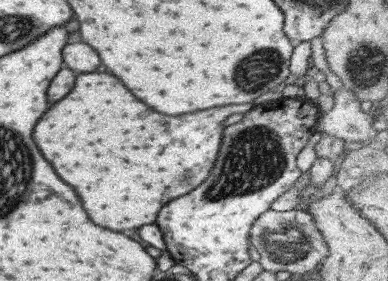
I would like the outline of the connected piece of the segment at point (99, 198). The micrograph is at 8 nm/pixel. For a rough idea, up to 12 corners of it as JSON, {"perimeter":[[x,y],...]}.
{"perimeter":[[79,74],[33,140],[89,220],[155,222],[252,103],[163,116]]}

